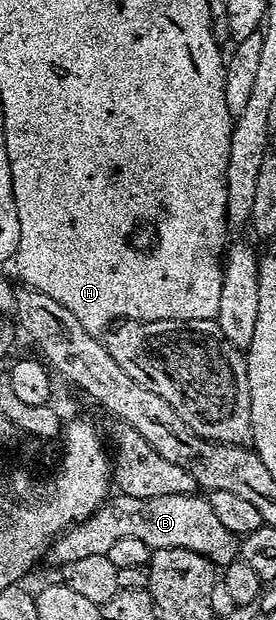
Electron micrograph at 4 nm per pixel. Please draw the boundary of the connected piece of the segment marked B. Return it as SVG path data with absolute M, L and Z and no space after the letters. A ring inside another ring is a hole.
M113 494L105 503L98 506L87 519L66 528L48 549L48 559L53 559L57 566L76 562L78 558L88 558L94 554L108 556L112 544L119 542L119 538L140 538L147 542L150 550L154 548L183 548L195 550L203 554L214 565L224 566L232 560L238 559L239 540L227 526L221 525L219 517L211 511L211 502L201 494L163 494L159 498L131 498L120 494Z

